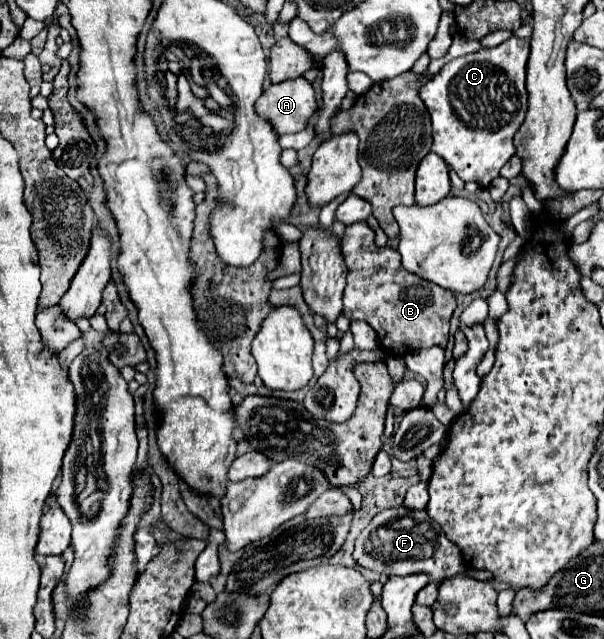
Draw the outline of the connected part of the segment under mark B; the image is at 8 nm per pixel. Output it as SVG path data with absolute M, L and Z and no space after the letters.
M365 222L345 228L341 236L341 252L347 266L343 314L349 320L365 320L377 332L379 344L389 356L405 356L411 350L427 346L445 348L449 340L449 320L457 308L455 294L409 274L401 266L401 254L389 246L377 248L373 238L375 232Z

